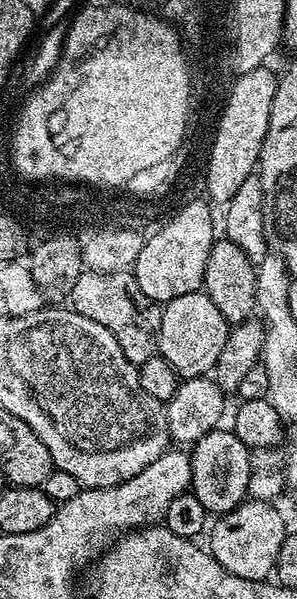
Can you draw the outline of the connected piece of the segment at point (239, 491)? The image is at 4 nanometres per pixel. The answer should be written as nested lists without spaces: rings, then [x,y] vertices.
[[[218,426],[213,431],[203,434],[191,445],[189,461],[191,462],[191,491],[199,502],[203,502],[206,513],[220,514],[235,510],[249,496],[248,482],[255,464],[249,461],[251,450],[239,439],[233,430],[224,432]]]

